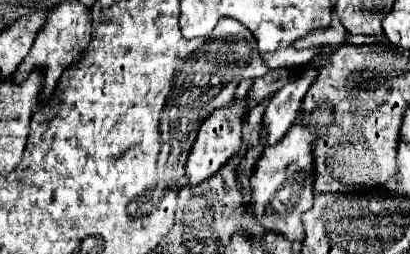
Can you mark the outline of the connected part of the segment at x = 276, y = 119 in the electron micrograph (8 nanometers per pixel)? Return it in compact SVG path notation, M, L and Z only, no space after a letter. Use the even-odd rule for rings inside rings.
M307 68L299 80L293 84L283 86L275 96L271 98L265 114L263 114L263 128L265 128L265 144L275 146L285 132L293 126L293 120L297 112L301 110L301 98L305 96L305 90L311 86L311 78L317 76L317 68Z

